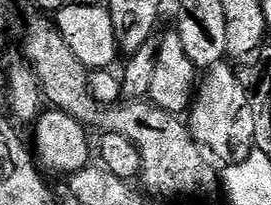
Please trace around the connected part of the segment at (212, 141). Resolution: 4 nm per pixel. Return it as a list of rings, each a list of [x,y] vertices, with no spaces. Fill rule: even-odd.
[[[221,61],[206,69],[187,116],[188,130],[200,149],[209,154],[211,152],[226,167],[243,163],[251,155],[255,142],[252,108],[248,104],[240,75],[229,65]]]

